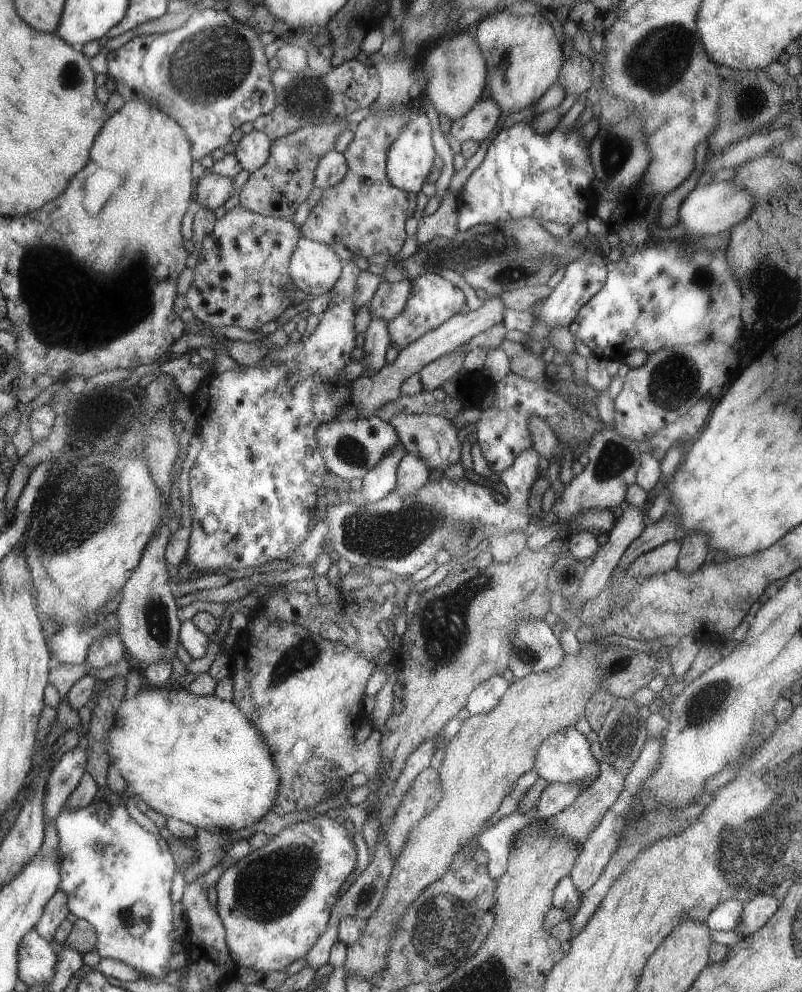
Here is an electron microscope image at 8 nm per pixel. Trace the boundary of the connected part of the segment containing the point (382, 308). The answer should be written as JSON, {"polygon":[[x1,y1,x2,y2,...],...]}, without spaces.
{"polygon":[[410,280,381,282,376,294,368,302,371,317,376,316,387,321,396,319,396,316,403,314,413,291]]}

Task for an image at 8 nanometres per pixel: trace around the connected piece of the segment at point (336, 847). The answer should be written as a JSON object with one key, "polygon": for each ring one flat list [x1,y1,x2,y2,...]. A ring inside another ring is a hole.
{"polygon":[[318,813,316,818,284,828,271,837,266,846,250,851,222,873,216,884,218,900,215,910,220,912,219,916,224,916,228,950,236,964,262,972,282,972,310,952,326,930,330,910,339,900,342,884,356,867,358,852,352,842,352,833,344,818,332,819]]}

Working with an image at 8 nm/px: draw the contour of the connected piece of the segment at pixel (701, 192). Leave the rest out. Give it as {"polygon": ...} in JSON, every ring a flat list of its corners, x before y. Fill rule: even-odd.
{"polygon":[[732,179,729,181,714,181,704,186,696,186,679,209,679,222,687,230,688,234,702,234,704,237,720,232,731,232,736,224,750,216,750,210,754,206,755,199,743,186,734,186]]}

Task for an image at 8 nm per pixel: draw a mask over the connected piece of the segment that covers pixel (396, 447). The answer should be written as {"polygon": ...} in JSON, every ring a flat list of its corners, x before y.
{"polygon":[[400,440,388,448,382,458,367,471,363,478,361,492,367,497,367,502,378,502,386,498,396,488,399,464,407,455,407,449]]}

